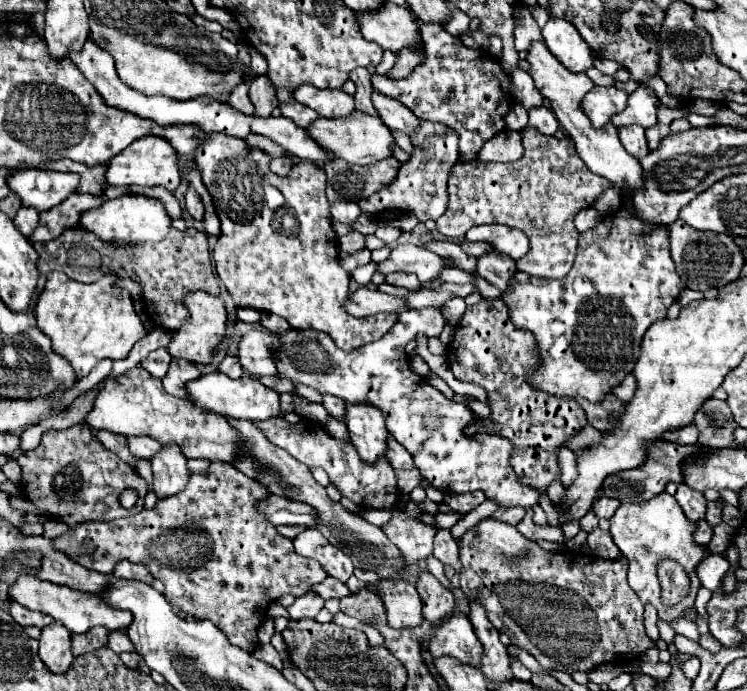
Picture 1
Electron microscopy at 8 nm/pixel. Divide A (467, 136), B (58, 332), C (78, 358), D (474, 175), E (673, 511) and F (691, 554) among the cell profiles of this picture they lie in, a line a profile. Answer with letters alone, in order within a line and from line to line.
A
B C
D
E F

